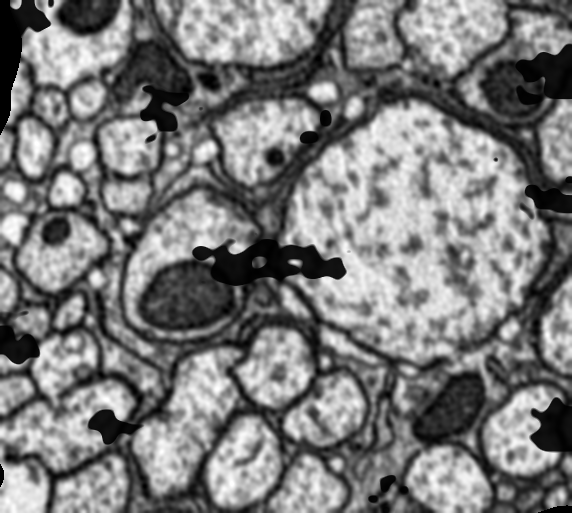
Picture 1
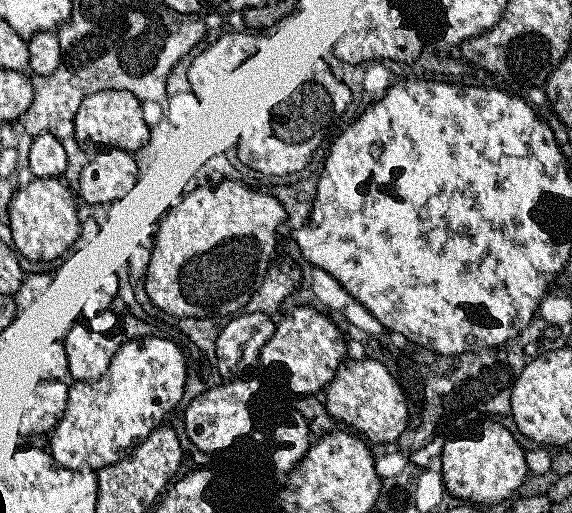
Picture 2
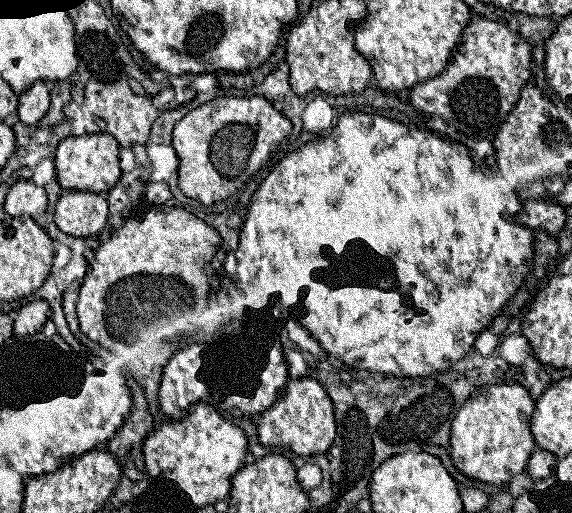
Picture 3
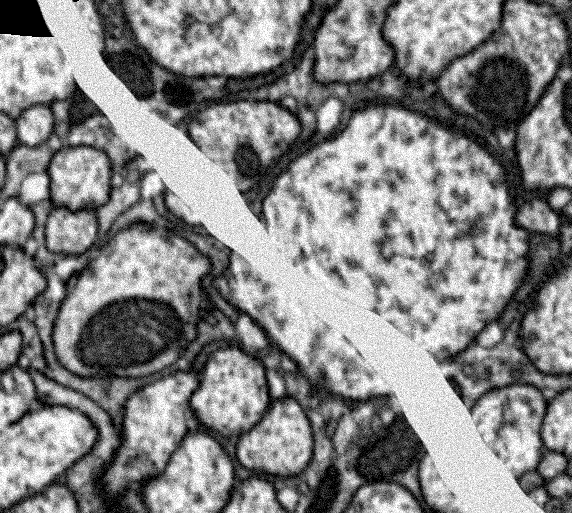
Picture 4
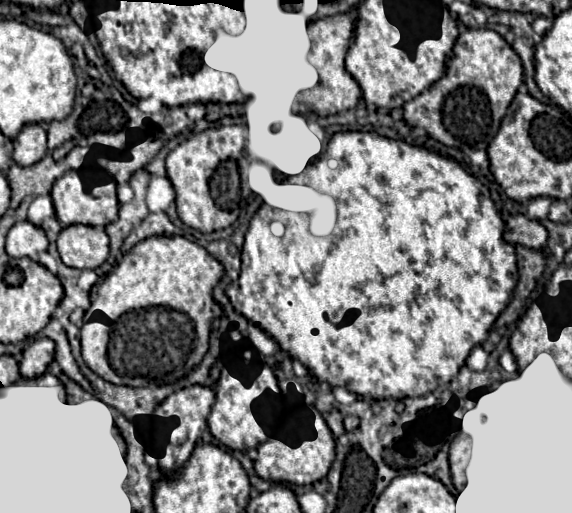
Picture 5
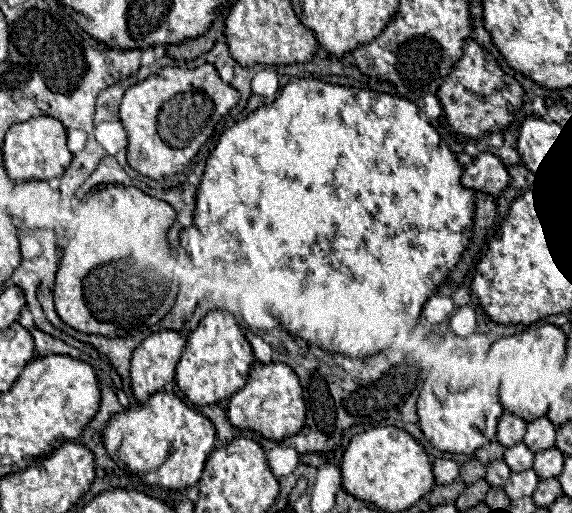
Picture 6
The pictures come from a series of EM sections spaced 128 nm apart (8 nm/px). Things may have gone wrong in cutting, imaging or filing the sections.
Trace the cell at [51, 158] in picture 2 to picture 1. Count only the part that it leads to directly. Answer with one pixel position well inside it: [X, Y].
[67, 191]

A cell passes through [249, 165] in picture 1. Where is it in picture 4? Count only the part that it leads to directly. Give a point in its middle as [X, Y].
[264, 129]

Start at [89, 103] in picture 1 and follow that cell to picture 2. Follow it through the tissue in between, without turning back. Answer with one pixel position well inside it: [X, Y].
[45, 48]

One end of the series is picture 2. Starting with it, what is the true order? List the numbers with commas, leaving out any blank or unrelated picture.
2, 6, 3, 5, 4, 1

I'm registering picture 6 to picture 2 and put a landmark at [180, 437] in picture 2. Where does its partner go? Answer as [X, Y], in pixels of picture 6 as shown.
[98, 449]

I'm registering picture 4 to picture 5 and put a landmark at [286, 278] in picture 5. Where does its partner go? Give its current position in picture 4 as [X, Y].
[297, 249]

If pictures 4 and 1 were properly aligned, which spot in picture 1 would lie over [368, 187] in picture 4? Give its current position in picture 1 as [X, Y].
[404, 165]

